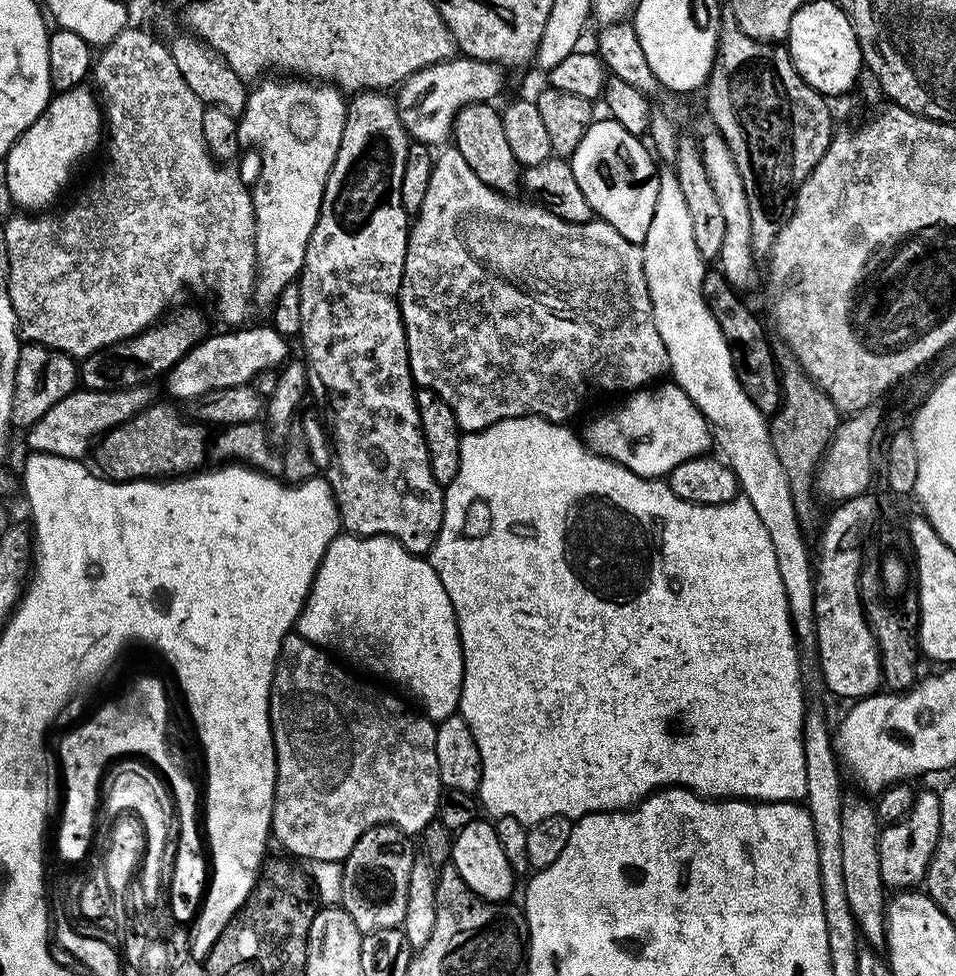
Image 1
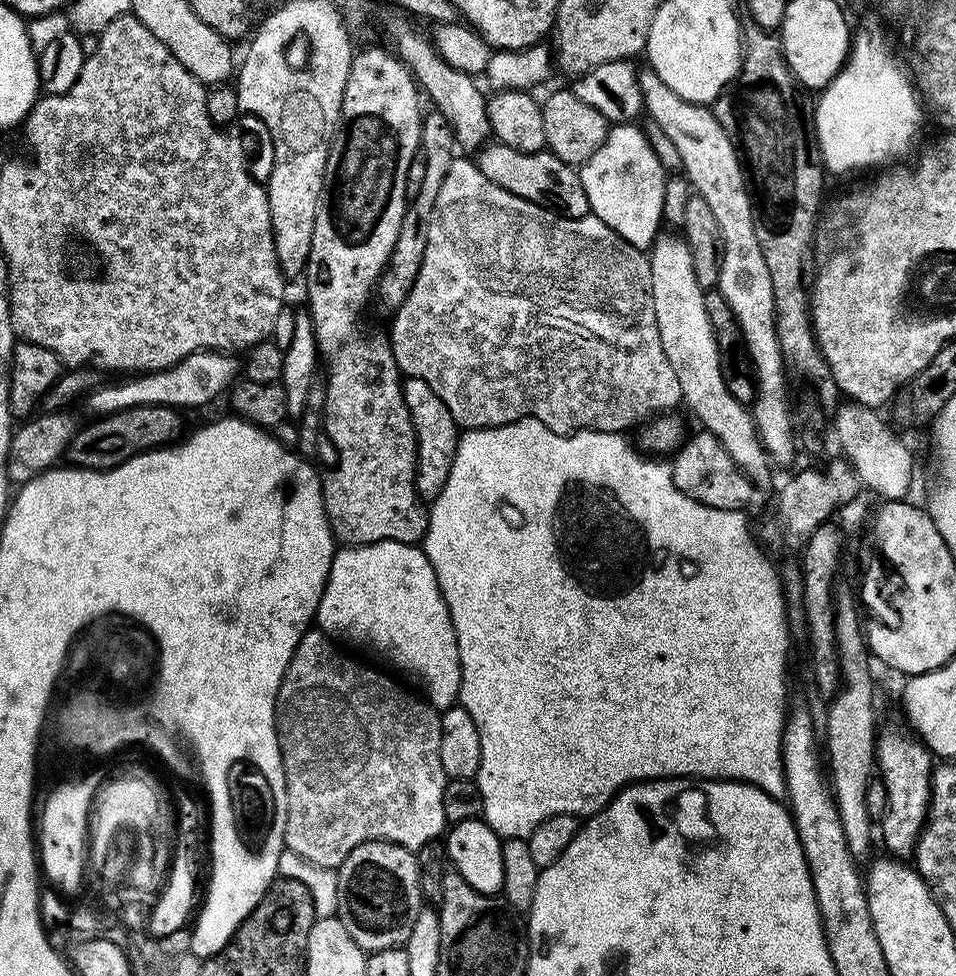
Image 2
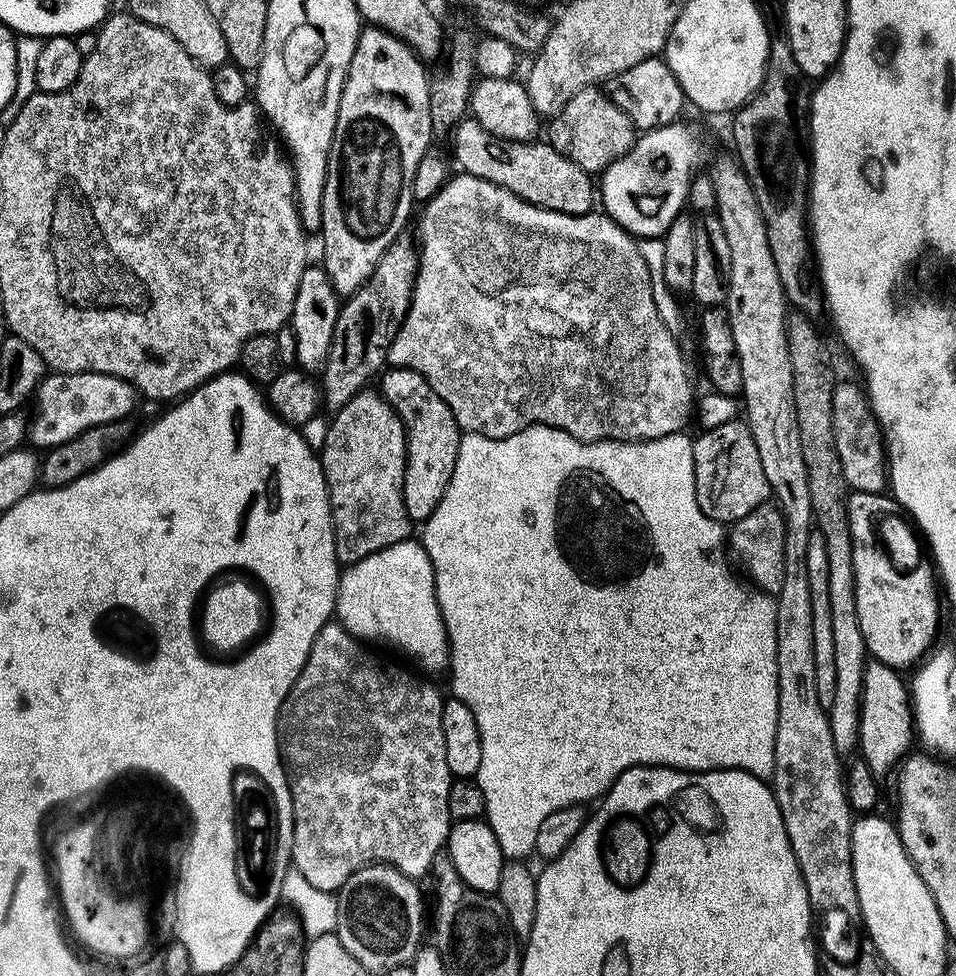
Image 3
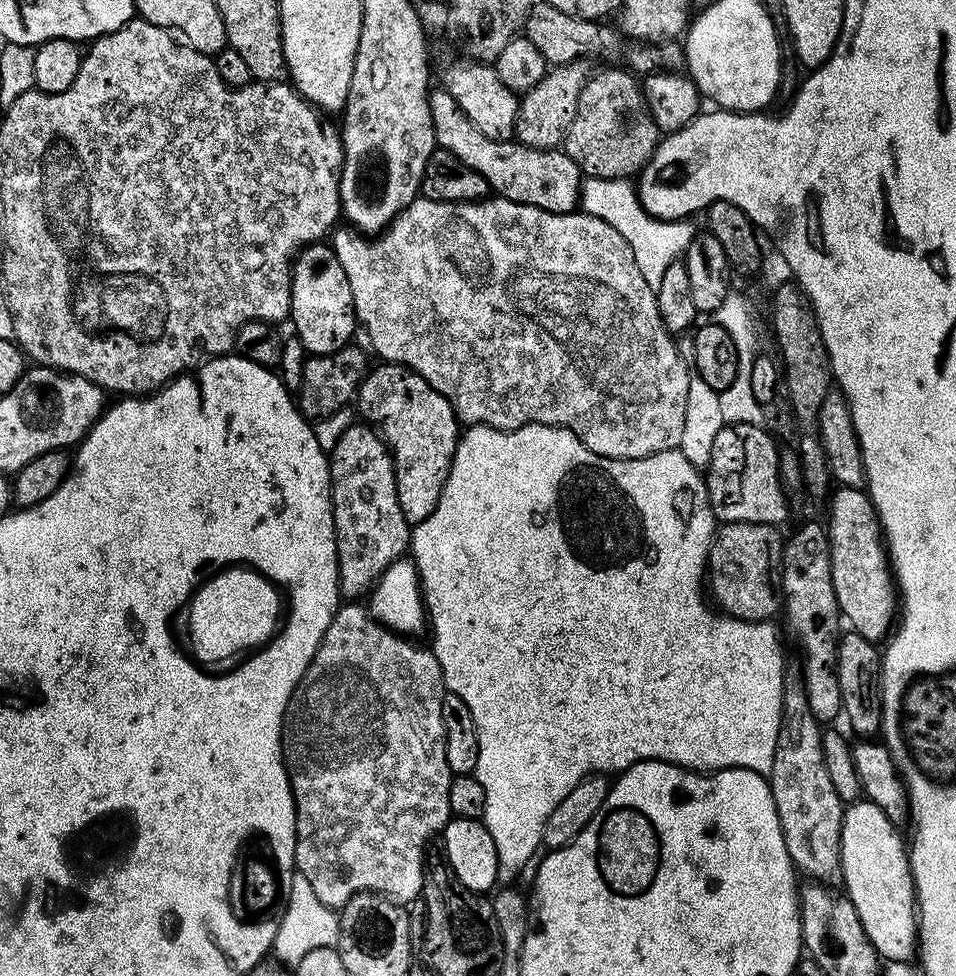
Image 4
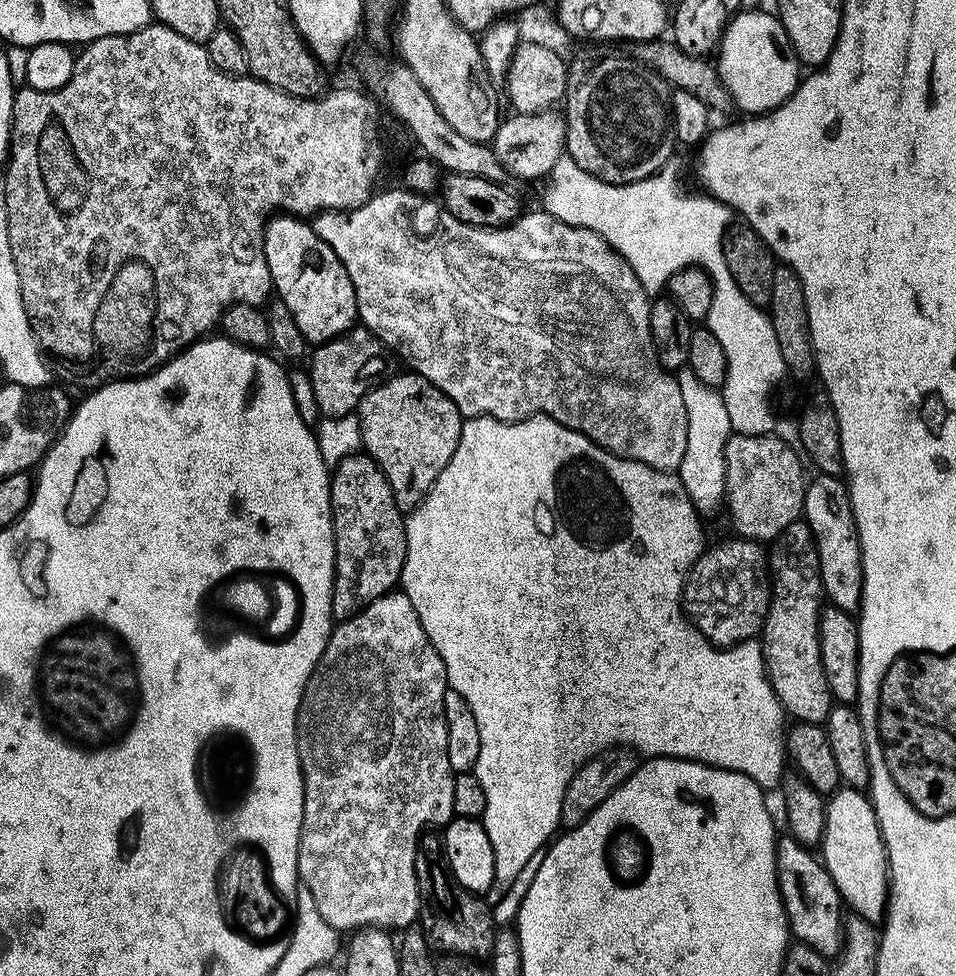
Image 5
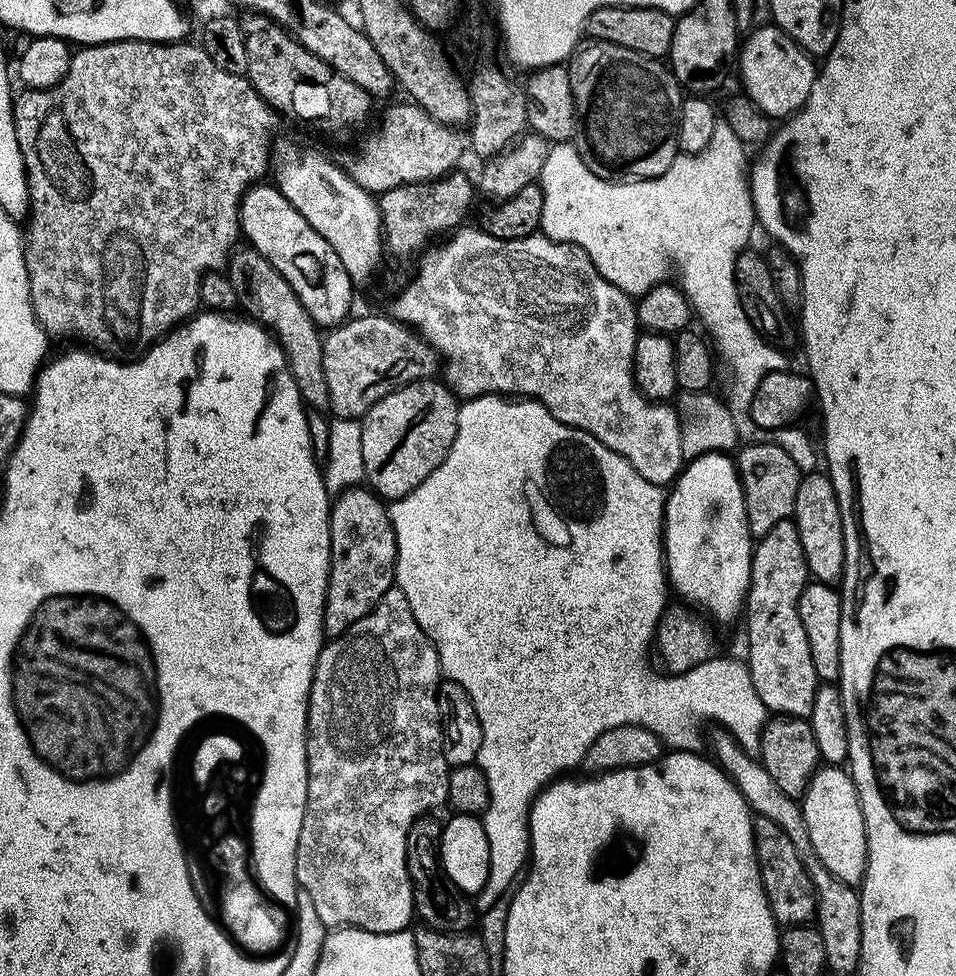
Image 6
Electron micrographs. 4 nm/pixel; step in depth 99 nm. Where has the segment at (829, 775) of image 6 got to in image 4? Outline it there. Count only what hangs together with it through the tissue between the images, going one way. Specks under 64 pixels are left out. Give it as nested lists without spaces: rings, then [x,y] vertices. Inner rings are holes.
[[[861,798],[855,804],[845,807],[842,822],[842,881],[843,891],[851,900],[854,910],[858,910],[858,918],[862,922],[862,930],[870,938],[876,955],[888,960],[908,960],[918,952],[918,909],[916,906],[916,886],[912,882],[912,866],[910,852],[900,841],[896,833],[897,825],[884,811],[867,798]]]

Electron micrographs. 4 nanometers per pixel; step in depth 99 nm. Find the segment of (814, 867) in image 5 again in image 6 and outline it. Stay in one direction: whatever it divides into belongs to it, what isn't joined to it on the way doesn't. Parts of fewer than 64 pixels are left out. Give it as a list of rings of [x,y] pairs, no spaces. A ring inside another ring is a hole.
[[[757,815],[754,823],[756,825],[756,857],[760,860],[760,877],[777,925],[807,925],[816,915],[816,887],[810,882],[810,874],[806,874],[806,866],[798,850],[794,850],[794,842],[790,842],[786,830],[770,822],[770,818]]]

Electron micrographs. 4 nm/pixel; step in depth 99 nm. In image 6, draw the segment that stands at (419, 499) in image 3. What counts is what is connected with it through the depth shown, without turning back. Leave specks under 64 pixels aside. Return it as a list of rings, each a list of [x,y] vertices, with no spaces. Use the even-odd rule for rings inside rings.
[[[425,378],[402,386],[374,402],[362,417],[364,480],[381,500],[401,500],[413,492],[446,458],[458,434],[458,397],[447,383]]]

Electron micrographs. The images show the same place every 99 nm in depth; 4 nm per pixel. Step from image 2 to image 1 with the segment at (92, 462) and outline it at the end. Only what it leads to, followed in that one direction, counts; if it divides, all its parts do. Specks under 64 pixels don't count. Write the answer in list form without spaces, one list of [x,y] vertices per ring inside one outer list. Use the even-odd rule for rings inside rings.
[[[153,402],[125,424],[101,436],[94,445],[95,467],[107,479],[117,482],[175,478],[201,471],[209,463],[208,451],[214,448],[213,437],[210,434],[208,437],[209,429],[203,423],[188,421],[175,408],[177,405],[172,404]]]

